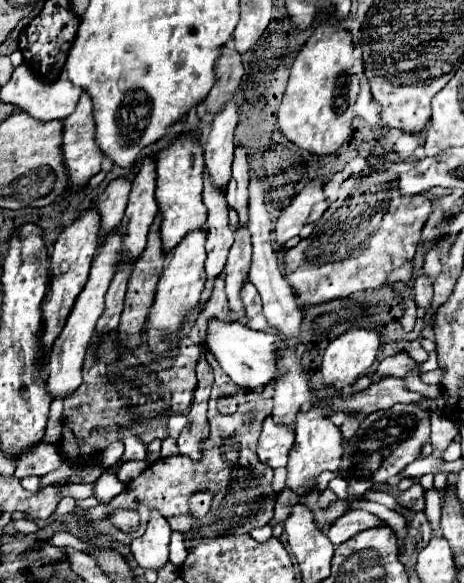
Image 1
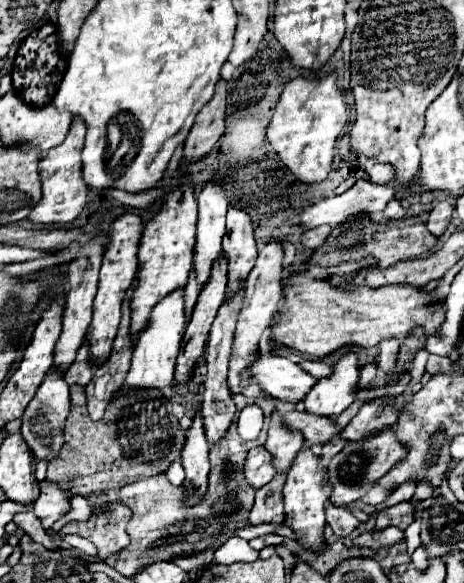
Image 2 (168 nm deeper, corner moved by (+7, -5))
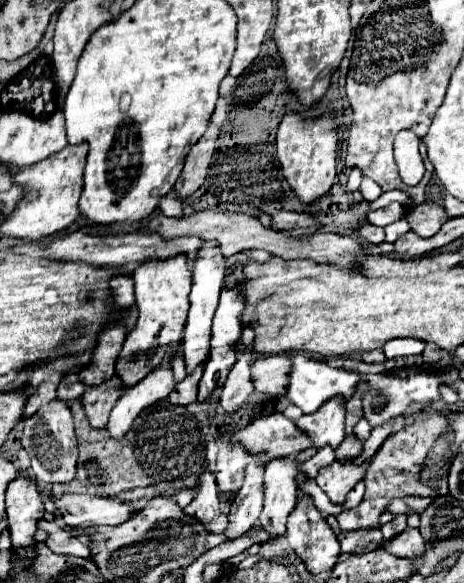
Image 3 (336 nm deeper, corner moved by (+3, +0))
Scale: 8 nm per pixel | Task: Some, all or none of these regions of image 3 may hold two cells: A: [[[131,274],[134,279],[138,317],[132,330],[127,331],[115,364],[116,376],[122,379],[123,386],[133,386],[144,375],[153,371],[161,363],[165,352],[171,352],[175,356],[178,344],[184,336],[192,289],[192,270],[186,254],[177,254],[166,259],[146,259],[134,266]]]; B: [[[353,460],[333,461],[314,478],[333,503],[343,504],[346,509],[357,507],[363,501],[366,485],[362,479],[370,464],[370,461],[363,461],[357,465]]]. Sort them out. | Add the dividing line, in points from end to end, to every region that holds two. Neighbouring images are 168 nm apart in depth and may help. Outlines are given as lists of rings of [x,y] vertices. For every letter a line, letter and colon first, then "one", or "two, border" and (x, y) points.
A: one
B: two, border (361, 480), (346, 494), (343, 503)

